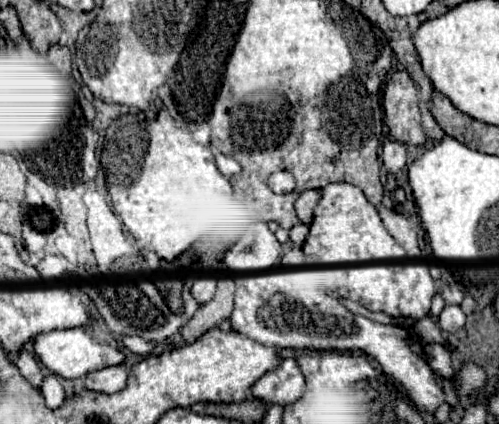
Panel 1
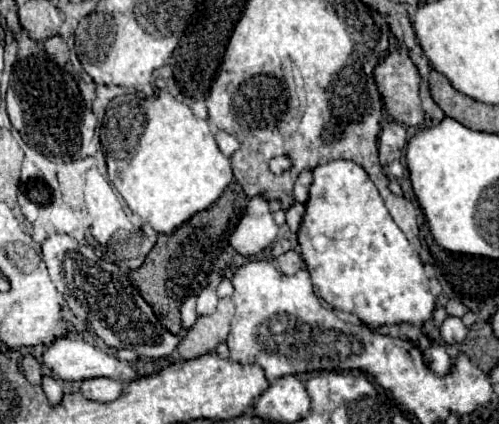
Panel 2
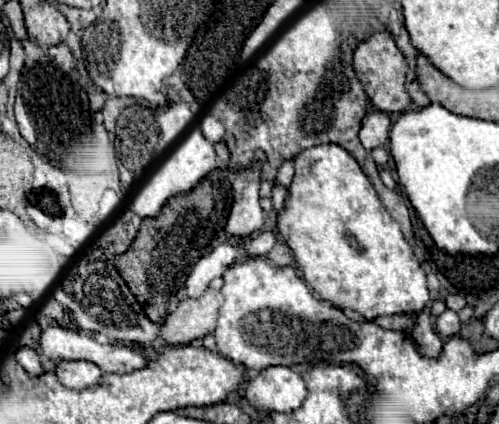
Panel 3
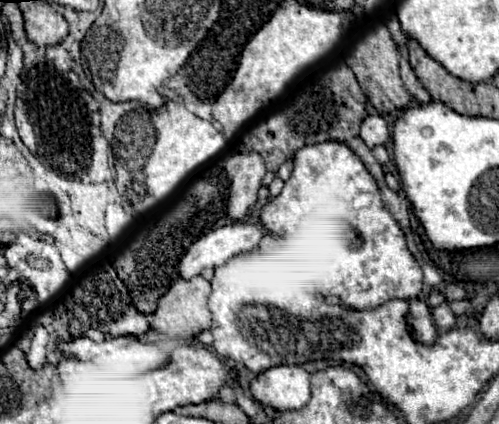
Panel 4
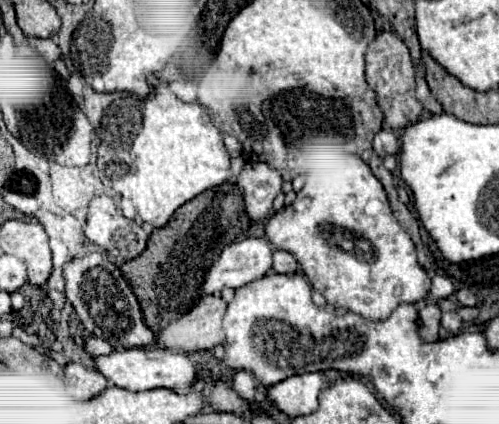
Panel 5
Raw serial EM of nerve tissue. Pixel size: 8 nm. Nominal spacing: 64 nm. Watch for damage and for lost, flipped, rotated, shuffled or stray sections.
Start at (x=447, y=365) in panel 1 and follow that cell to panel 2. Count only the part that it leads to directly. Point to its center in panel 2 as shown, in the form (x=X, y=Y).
(x=438, y=360)

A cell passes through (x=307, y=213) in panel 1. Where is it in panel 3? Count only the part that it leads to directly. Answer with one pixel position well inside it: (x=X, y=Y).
(x=286, y=176)

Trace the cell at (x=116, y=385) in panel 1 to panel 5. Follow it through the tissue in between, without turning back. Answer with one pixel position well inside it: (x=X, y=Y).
(x=81, y=384)

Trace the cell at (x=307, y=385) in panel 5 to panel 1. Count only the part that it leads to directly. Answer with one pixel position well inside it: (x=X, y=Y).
(x=285, y=385)

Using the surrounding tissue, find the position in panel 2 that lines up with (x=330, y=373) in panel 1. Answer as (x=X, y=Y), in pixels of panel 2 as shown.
(x=330, y=392)

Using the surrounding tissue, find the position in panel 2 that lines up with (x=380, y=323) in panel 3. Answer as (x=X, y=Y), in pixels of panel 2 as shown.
(x=386, y=329)

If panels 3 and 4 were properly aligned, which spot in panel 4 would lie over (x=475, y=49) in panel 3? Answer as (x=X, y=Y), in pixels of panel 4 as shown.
(x=469, y=40)

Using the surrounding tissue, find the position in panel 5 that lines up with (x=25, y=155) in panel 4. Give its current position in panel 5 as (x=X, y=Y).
(x=9, y=138)

